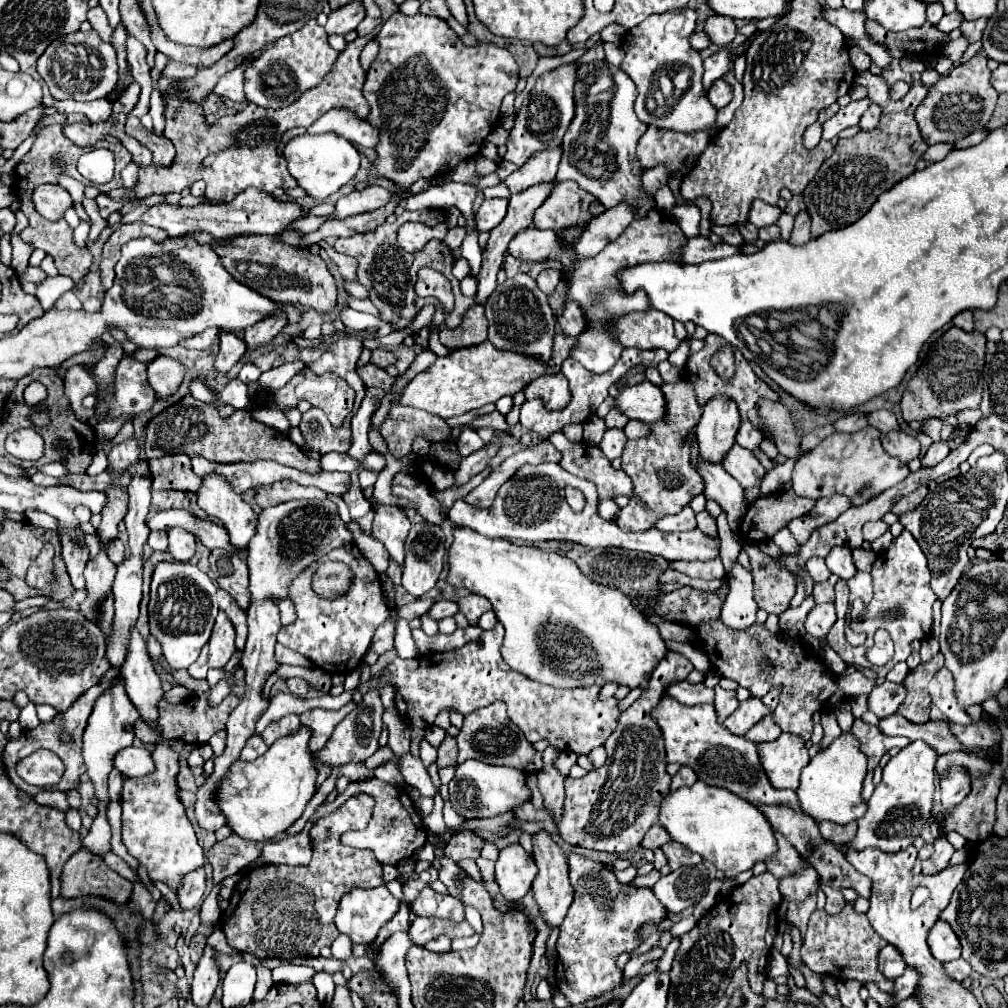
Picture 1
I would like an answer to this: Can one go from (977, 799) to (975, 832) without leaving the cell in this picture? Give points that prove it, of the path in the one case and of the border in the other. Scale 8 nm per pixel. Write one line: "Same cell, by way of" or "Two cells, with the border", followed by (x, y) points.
Same cell, by way of (977, 815)

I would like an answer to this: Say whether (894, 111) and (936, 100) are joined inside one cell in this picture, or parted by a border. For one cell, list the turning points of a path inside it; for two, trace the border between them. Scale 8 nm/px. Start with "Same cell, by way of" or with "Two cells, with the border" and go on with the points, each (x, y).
Two cells, with the border (929, 88), (928, 95), (918, 106), (914, 114), (916, 122), (920, 127), (922, 138), (929, 145)

